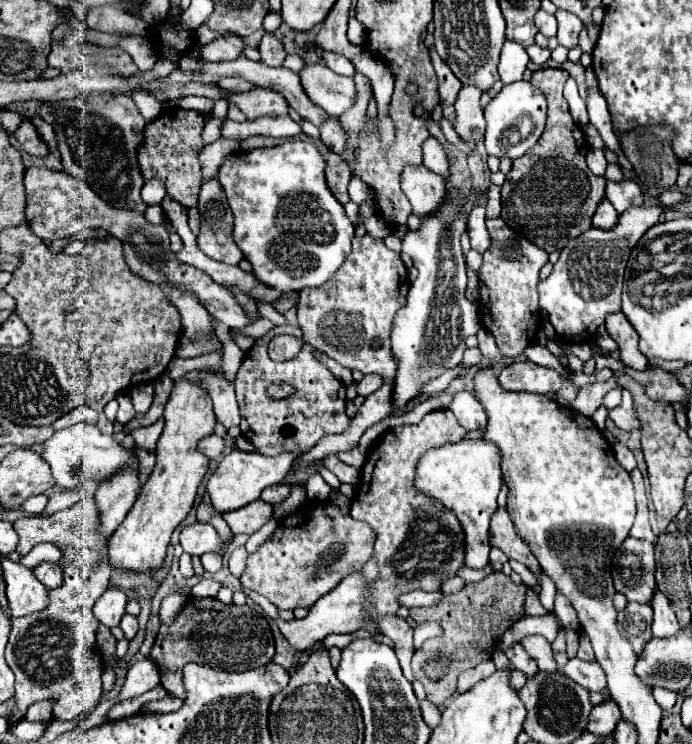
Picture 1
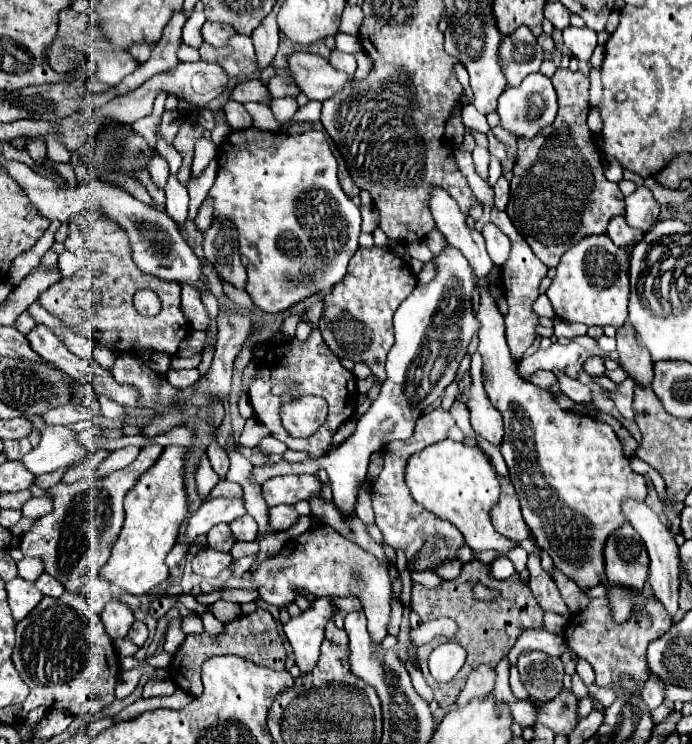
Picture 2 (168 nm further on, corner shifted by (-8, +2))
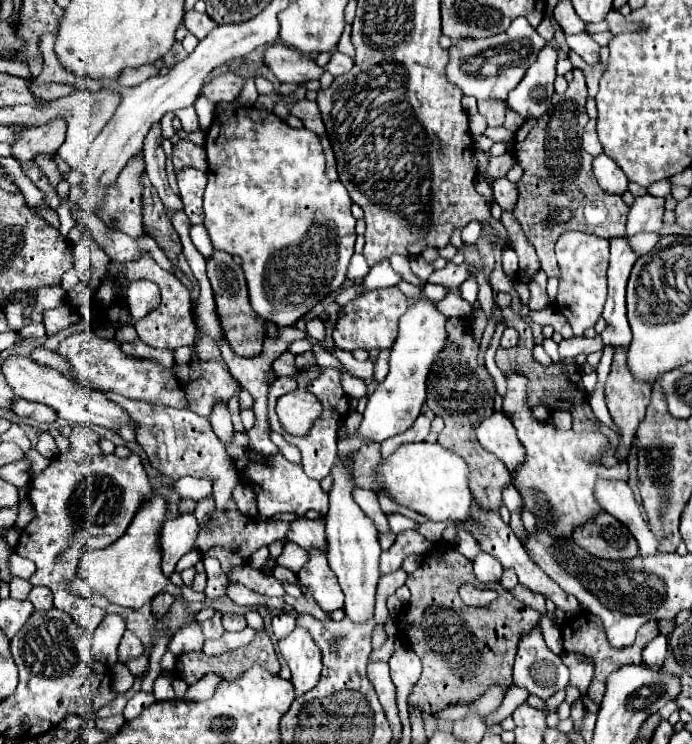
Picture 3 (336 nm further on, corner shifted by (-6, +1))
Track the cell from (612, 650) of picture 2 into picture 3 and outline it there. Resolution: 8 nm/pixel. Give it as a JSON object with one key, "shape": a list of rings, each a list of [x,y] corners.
{"shape":[[[581,613],[579,617],[575,615],[575,617],[567,619],[567,621],[563,623],[563,627],[561,627],[561,633],[563,633],[563,645],[565,645],[565,649],[567,649],[569,653],[579,653],[579,655],[585,655],[585,657],[589,657],[589,659],[593,661],[593,665],[595,665],[595,675],[593,675],[593,681],[591,681],[591,687],[589,687],[589,699],[599,705],[601,699],[603,699],[603,695],[605,695],[605,681],[607,681],[607,677],[609,677],[613,671],[621,669],[623,665],[639,665],[639,663],[641,663],[641,651],[643,651],[643,647],[645,647],[649,641],[653,641],[653,639],[659,635],[659,625],[657,625],[655,621],[645,623],[645,625],[637,631],[635,643],[633,643],[631,647],[623,647],[623,649],[615,649],[615,647],[609,645],[607,637],[605,637],[605,633],[603,633],[603,625],[601,625],[599,617],[595,617],[593,613]]]}

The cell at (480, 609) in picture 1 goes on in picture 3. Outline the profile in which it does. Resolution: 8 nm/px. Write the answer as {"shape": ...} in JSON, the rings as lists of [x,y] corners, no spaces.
{"shape":[[[439,549],[431,551],[405,583],[411,591],[411,601],[407,611],[399,615],[397,627],[423,663],[423,675],[409,695],[409,705],[417,705],[425,713],[439,713],[451,705],[467,705],[479,699],[487,687],[495,683],[511,687],[517,643],[541,617],[539,611],[511,597],[501,583],[487,585],[499,593],[497,601],[487,607],[469,607],[457,593],[463,583],[479,585],[473,575],[473,563],[455,549],[441,553]]]}

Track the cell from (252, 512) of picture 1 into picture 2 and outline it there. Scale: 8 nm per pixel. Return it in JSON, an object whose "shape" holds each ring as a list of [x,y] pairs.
{"shape":[[[275,506],[269,508],[269,524],[277,530],[287,530],[299,522],[299,514],[293,506]]]}

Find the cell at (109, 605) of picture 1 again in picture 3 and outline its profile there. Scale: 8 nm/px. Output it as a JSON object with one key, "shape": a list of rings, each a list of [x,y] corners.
{"shape":[[[115,613],[105,615],[97,631],[93,633],[91,653],[95,653],[99,661],[107,661],[107,665],[117,663],[117,647],[123,633],[125,633],[125,619]]]}

